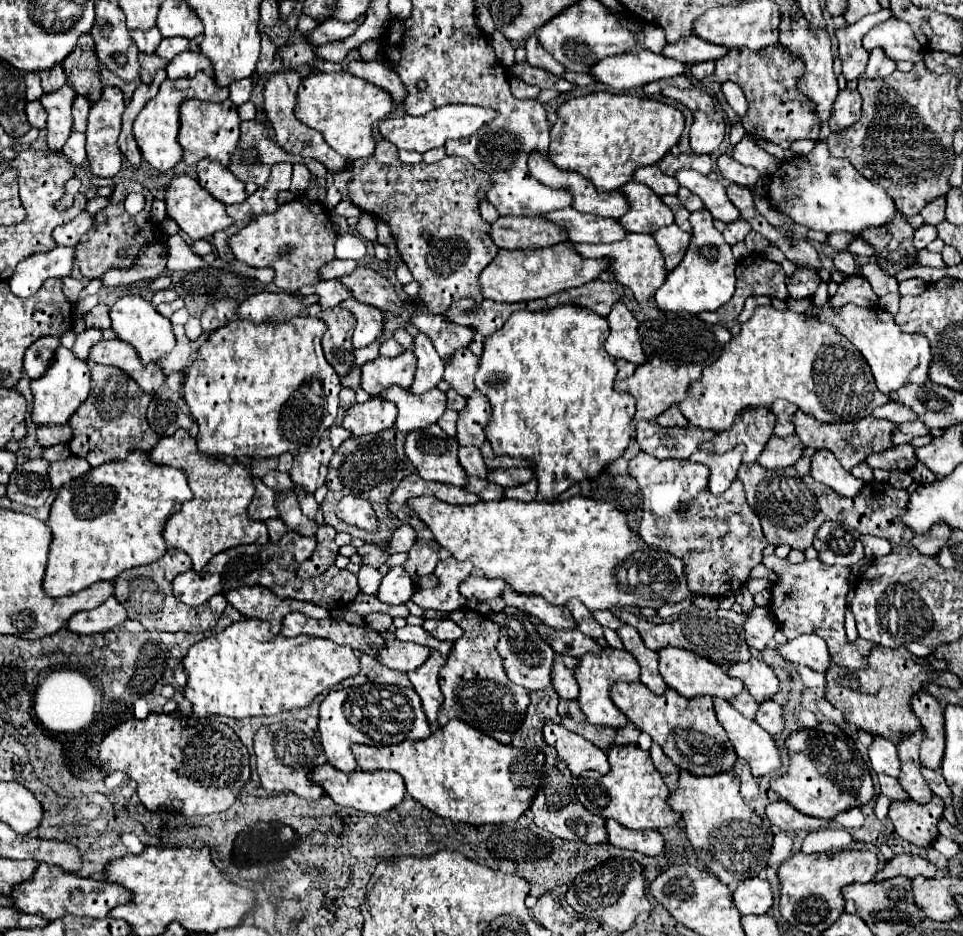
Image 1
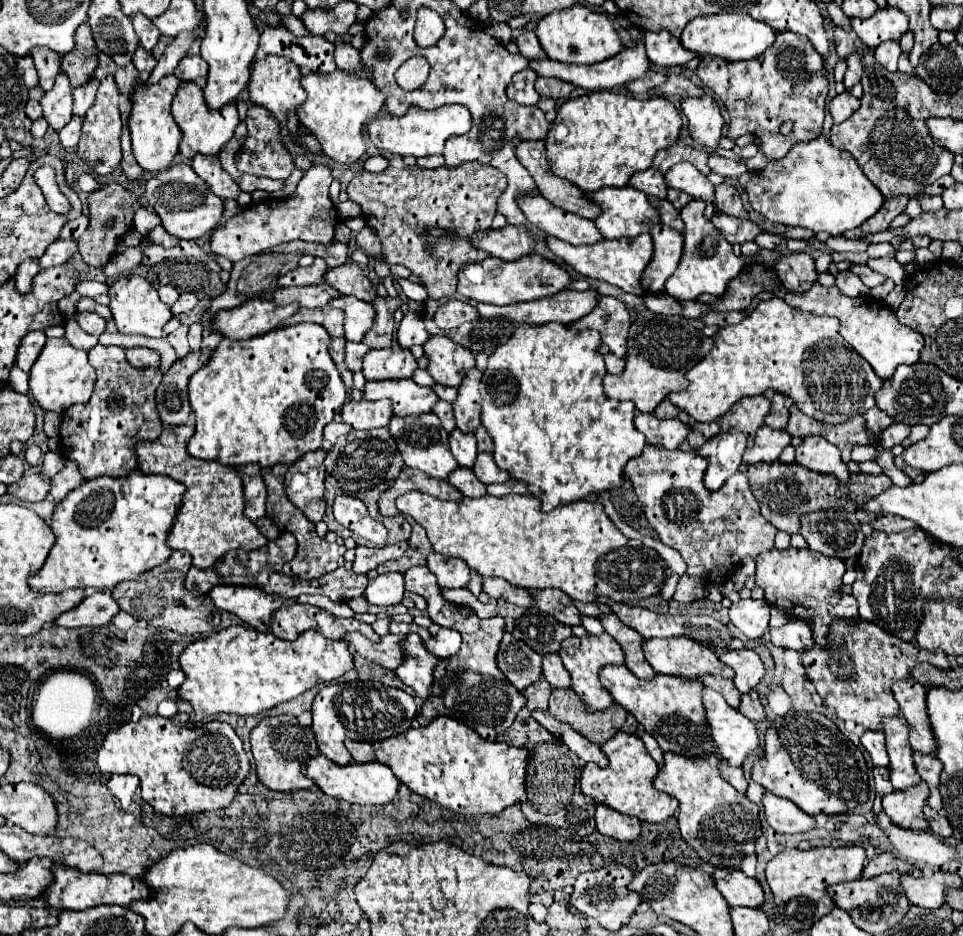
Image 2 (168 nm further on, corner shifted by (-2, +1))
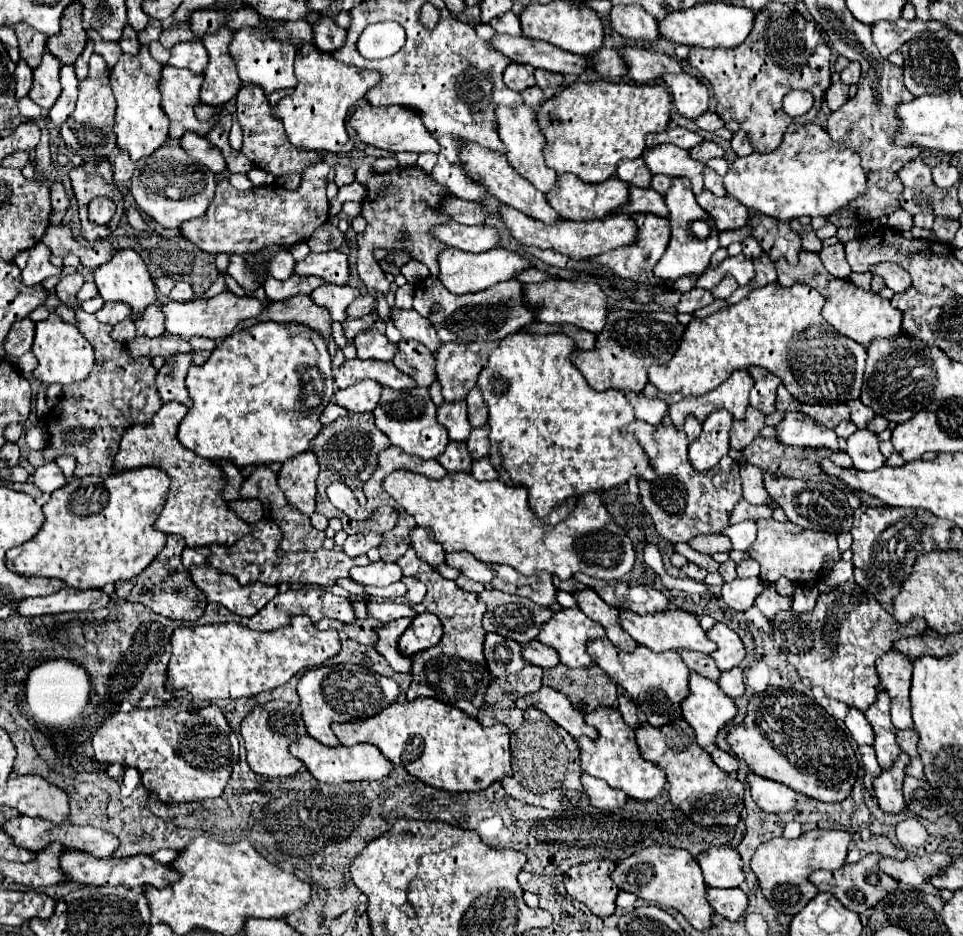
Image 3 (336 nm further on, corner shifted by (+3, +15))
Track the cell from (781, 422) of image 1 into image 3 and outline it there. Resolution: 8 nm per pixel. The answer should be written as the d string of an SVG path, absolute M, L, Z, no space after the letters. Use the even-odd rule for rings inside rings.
M750 366L748 372L756 380L752 386L752 392L750 392L750 406L754 406L756 410L760 410L764 414L772 414L776 410L774 400L776 400L776 388L780 384L778 376L774 376L758 366Z

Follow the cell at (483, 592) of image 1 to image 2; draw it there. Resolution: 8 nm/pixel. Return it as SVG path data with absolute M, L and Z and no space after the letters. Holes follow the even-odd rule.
M429 554L427 558L427 568L437 576L439 580L439 586L445 586L445 588L467 588L469 584L469 566L459 560L459 558L453 558L449 554Z

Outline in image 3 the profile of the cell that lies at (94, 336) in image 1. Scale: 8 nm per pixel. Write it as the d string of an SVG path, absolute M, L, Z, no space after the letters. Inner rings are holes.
M74 272L74 274L68 274L68 276L60 276L60 282L56 284L56 294L70 308L78 308L76 292L82 288L82 284L84 284L84 276L80 272Z

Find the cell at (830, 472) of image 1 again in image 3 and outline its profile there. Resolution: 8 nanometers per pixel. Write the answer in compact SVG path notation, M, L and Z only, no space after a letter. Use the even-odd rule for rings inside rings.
M786 412L784 420L776 426L778 440L792 446L826 446L838 450L838 436L834 430L822 428L802 412Z

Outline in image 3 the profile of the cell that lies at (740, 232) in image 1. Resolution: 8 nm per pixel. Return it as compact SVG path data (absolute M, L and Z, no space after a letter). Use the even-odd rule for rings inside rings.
M704 190L700 196L696 196L696 202L714 218L718 230L736 230L746 226L746 220L750 216L748 208L738 204L738 200L724 196L718 198L710 190Z

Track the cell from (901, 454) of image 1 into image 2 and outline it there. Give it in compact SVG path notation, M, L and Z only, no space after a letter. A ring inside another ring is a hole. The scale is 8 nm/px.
M855 446L851 456L855 462L867 462L867 460L875 460L879 456L879 450L873 446Z

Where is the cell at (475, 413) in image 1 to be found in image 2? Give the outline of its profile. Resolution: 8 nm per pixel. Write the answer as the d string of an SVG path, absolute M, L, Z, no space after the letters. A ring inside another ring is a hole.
M469 370L463 384L459 386L459 396L453 402L453 414L457 428L463 434L469 434L481 426L481 396L479 396L481 372Z

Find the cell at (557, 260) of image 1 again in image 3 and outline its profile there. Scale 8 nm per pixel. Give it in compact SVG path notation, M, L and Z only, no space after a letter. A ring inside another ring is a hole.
M454 248L442 250L438 256L438 264L440 264L440 274L438 278L442 280L442 284L452 292L452 294L468 294L468 292L480 292L490 288L496 282L504 282L516 276L516 272L528 268L528 260L508 252L504 248L494 248L490 252L480 252L480 254L472 254L472 252L458 252Z

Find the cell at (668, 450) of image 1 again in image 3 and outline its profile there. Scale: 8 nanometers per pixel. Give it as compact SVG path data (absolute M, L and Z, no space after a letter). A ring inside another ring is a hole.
M626 392L626 400L634 406L636 418L648 424L660 424L668 412L668 404L658 398L646 398L642 392Z

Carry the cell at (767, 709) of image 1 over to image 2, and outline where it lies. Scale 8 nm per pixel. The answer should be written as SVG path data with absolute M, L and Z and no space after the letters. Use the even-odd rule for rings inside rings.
M751 690L749 694L743 694L739 712L743 712L743 714L745 714L749 720L753 720L753 722L765 720L765 706L763 706L761 696L759 696L757 690Z

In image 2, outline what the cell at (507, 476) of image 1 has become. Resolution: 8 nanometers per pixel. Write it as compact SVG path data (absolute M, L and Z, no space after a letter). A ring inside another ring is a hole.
M481 452L477 456L477 462L473 466L473 472L485 484L493 484L493 482L503 484L503 482L509 482L511 480L511 474L503 474L503 470L499 470L495 466L495 460L491 458L491 454L485 454L485 452Z

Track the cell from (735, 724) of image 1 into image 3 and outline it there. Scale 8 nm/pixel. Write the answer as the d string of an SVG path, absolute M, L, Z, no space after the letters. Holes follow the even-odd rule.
M690 672L690 694L682 700L682 716L694 728L698 744L710 748L718 730L736 716L736 706L716 682Z

